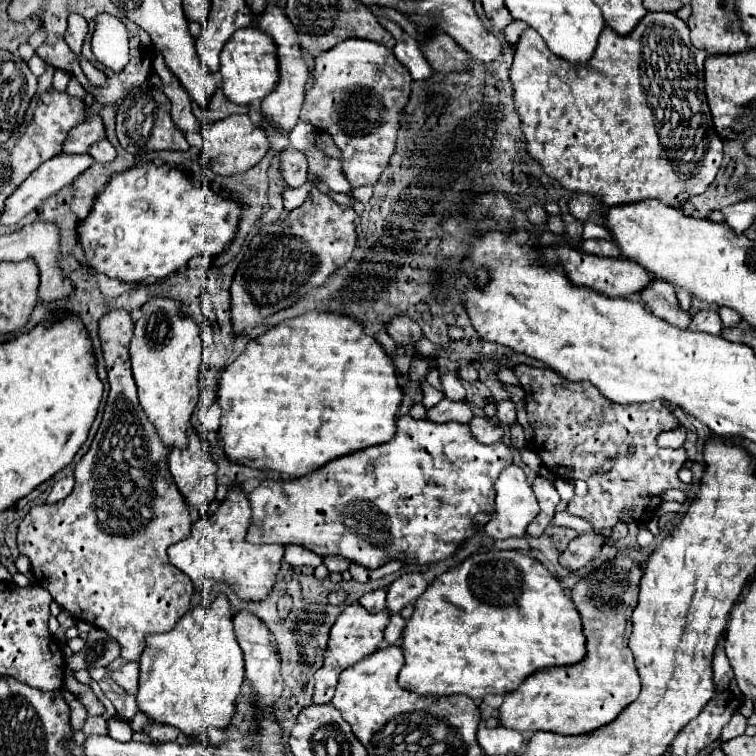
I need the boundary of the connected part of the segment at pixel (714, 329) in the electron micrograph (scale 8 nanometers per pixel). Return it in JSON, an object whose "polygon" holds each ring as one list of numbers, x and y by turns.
{"polygon":[[701,310,693,316,691,324,689,324,691,330,697,330,697,332,707,332,707,334,713,334,713,336,719,336,721,334,721,318,715,310]]}

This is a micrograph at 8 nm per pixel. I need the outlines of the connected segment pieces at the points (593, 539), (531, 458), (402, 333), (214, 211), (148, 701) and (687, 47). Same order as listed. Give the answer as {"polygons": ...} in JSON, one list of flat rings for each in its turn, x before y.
{"polygons":[[[593,534,593,536,579,536,571,540,569,548,559,556,559,564,569,570,579,570,583,568,599,550,601,550,603,536]],[[529,449,521,451,520,455,525,465,537,474,542,465,539,456]],[[393,316,387,322,387,332,395,342,417,342,423,336,419,324,409,316]],[[141,164,133,170,113,174,105,190,95,198,89,216,83,222,79,222,77,234,87,266,93,272,117,278,127,284,143,284,161,280,177,272,179,268,185,268,193,256,215,258,217,254,221,254,233,240,233,234,237,232,237,218,237,202,223,198,221,194,215,194,211,190,193,186,193,182,179,168,167,164]],[[219,596,207,610,193,608,189,610,171,632,165,634,149,634,147,646,139,658,139,692,137,692,137,708,151,718,153,722,169,724,179,728,185,736,197,736,199,740,207,740,209,728,225,730,233,716,235,704,243,692,243,658,241,648,233,638,233,622,231,622,231,606,225,596]],[[649,12,639,24,637,28,621,38,619,34,613,34,613,30,605,28,603,34,599,36,599,46,595,56,587,62,587,66,577,66,571,62,565,62,563,58,555,56,547,44,539,38,539,34,533,28,527,28,525,34,521,36,519,44,515,46,515,60,511,66,511,88,513,88,513,102,515,102,515,110,521,118,521,130,523,136,527,140,527,154,537,160,545,174,553,180,557,180,565,190,571,192,583,192,583,194,593,194,601,200,603,208,601,208,601,216,607,214,609,208,613,206,621,206,621,204,633,204,633,202,641,202,641,200,649,200,655,198,671,208,683,208,683,204,691,198,691,196,699,196,707,190,707,186,715,180,715,174,721,166,721,158,723,158,723,140,715,134,713,130,713,122,711,122,711,114,709,114,709,106,707,106,707,98,705,98,705,84,703,84,703,62,705,62,707,54,705,50,697,50,691,40,689,40,689,28,683,20,679,20,675,14,663,14,663,12]]]}

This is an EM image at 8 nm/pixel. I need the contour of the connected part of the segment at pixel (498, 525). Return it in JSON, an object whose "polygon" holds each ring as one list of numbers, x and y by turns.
{"polygon":[[511,464,507,466,499,478,495,480,495,492,497,492,497,508,495,508,495,514,493,514,493,520,483,528,487,536,495,538,495,540,505,540,505,538,523,538,527,534,527,526,535,520,535,516,539,514,539,504,537,504,537,498,525,478,525,472]]}

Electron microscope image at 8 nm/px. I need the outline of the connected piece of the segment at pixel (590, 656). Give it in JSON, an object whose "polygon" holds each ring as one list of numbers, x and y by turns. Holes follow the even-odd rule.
{"polygon":[[625,554,589,572,571,588,573,604,581,616,587,654,581,662,563,668,545,668,531,674,517,690,503,696,501,726,517,732,555,732,577,736,613,722,641,690,639,674,629,650,631,612,637,606,641,566],[623,590,623,592,611,592]]}

